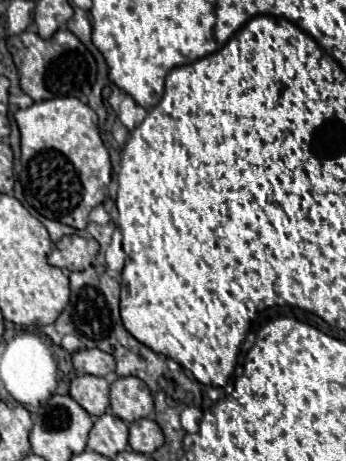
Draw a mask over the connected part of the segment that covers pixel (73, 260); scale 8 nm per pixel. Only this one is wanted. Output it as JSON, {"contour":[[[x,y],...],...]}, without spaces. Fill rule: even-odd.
{"contour":[[[80,235],[62,237],[54,245],[54,251],[48,257],[48,263],[68,271],[84,271],[94,261],[98,249],[100,245],[96,239],[86,239]]]}

